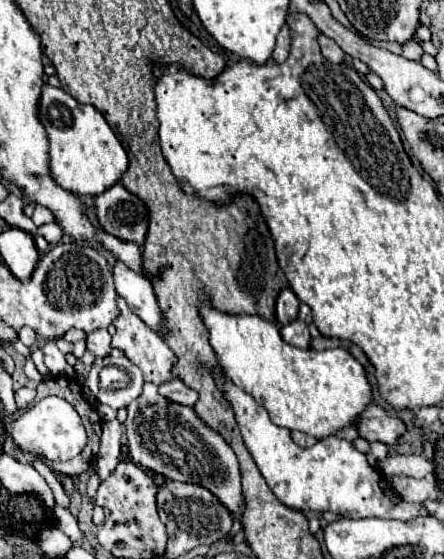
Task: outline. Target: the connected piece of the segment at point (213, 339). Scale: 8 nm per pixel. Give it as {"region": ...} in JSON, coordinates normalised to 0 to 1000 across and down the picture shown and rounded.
{"region":[[[457,546],[448,564],[507,671],[565,703],[606,735],[619,760],[732,785],[759,767],[795,760],[822,725],[836,721],[836,689],[822,660],[782,624],[682,628],[633,603],[624,574],[601,574],[583,564],[516,564],[475,546]]]}

